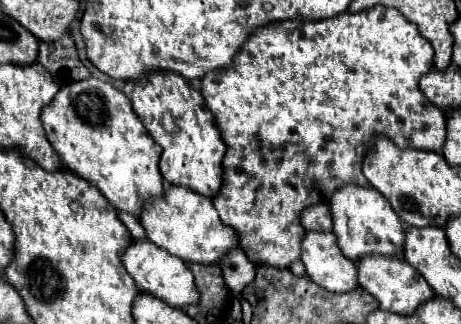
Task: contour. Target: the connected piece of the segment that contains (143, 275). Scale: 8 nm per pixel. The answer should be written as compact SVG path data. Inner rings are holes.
M133 239L129 243L129 247L121 253L121 263L125 265L127 273L135 279L135 285L147 293L151 293L153 297L175 305L175 307L187 307L189 303L197 303L197 289L193 283L193 275L189 271L189 267L179 259L173 257L169 253L165 253L163 249L157 249L157 245L153 245L147 239Z

